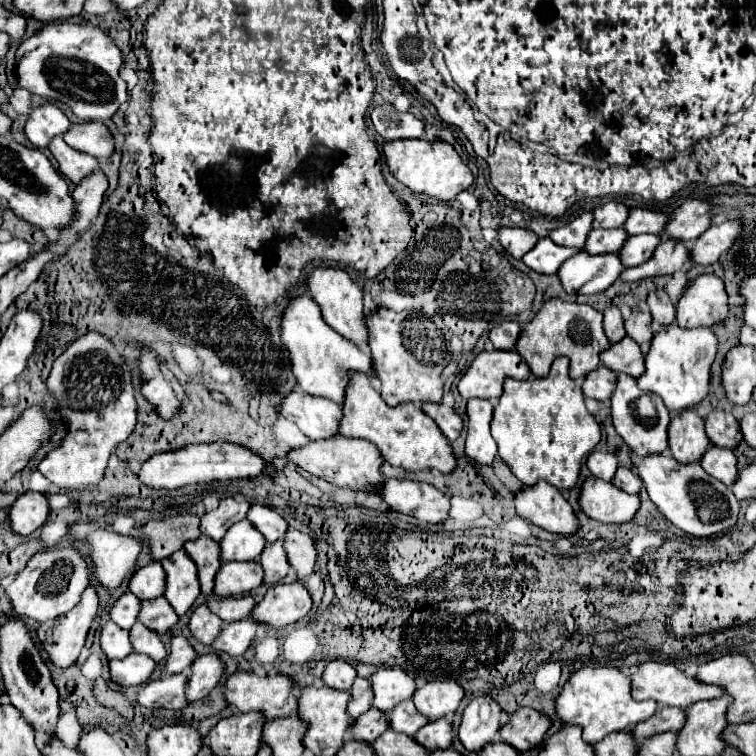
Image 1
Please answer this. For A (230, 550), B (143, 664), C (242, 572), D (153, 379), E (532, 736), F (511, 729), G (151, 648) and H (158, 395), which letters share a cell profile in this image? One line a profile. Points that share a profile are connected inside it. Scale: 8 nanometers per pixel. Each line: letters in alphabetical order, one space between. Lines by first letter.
A
B
C
D H
E F
G

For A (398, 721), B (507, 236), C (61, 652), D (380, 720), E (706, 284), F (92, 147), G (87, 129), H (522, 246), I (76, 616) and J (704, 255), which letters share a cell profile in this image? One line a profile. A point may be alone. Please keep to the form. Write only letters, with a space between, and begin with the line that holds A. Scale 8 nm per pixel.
A
B H
C I
D
E
F G
J

